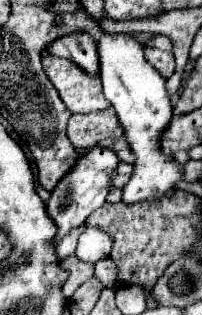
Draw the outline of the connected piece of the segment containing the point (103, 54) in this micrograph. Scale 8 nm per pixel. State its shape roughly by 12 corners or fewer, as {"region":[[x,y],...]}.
{"region":[[134,38],[98,42],[100,78],[136,156],[124,202],[176,192],[162,154],[168,78]]}

